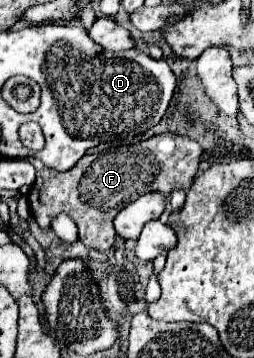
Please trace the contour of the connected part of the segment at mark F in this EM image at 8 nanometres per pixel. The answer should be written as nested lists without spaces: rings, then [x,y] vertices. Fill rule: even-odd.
[[[162,133],[134,145],[116,147],[102,153],[86,153],[72,169],[64,173],[48,169],[36,157],[26,157],[26,161],[36,167],[36,181],[28,191],[30,213],[44,229],[50,227],[58,213],[68,213],[76,221],[78,233],[82,233],[82,243],[86,247],[108,251],[116,239],[112,221],[120,209],[144,195],[146,185],[148,191],[162,191],[164,195],[170,195],[174,189],[186,191],[198,173],[202,155],[204,149],[196,141],[184,135]]]

